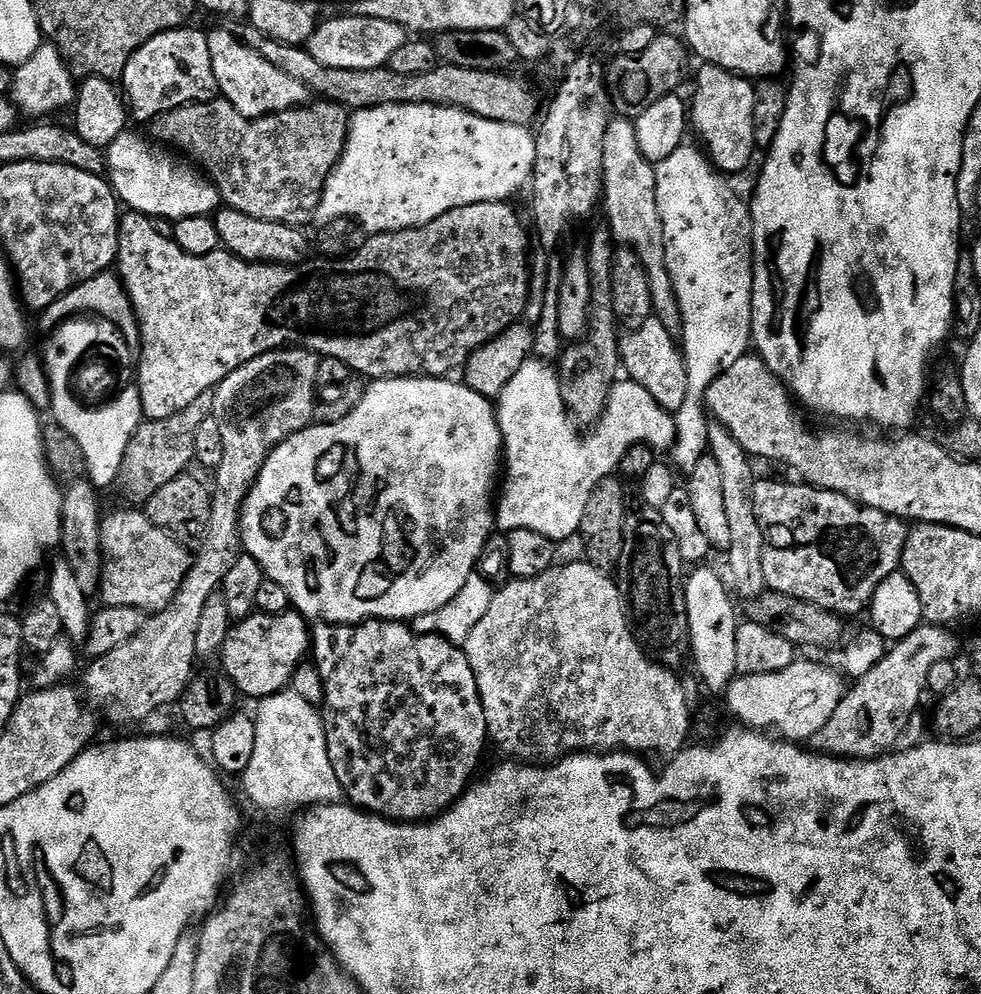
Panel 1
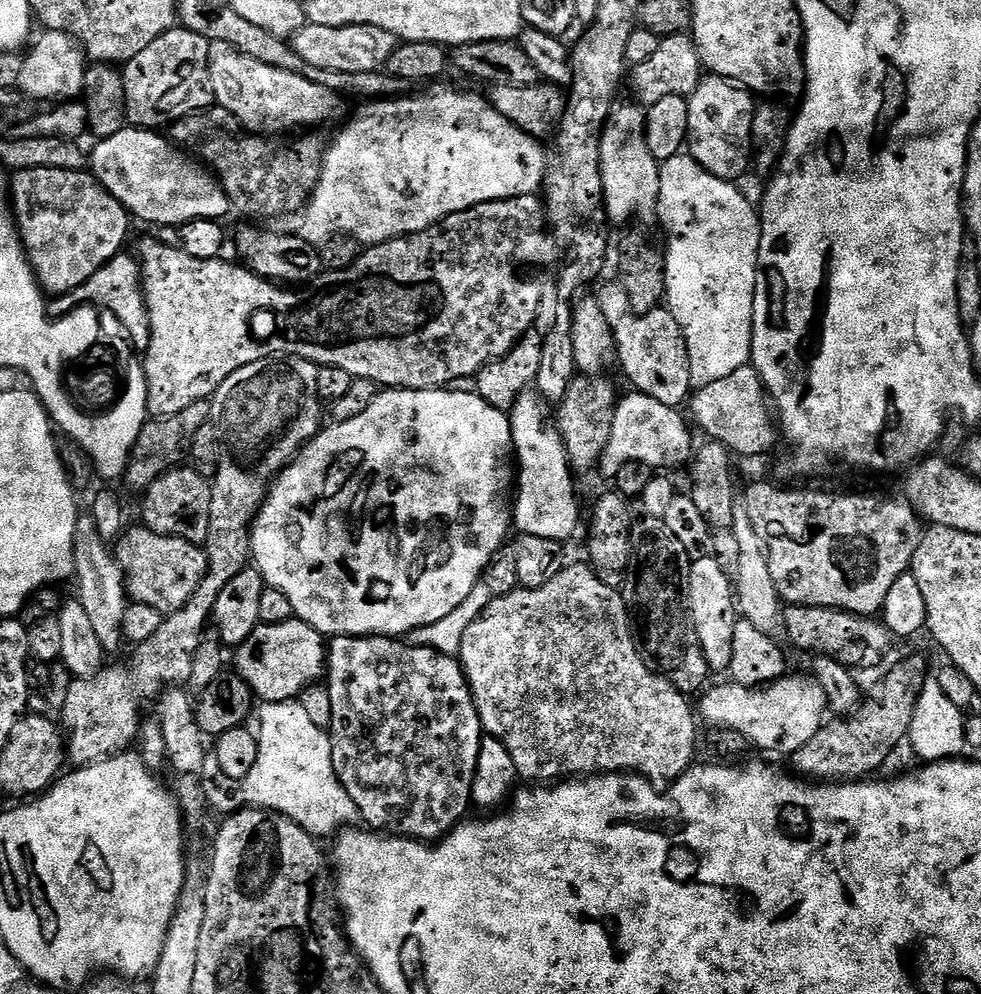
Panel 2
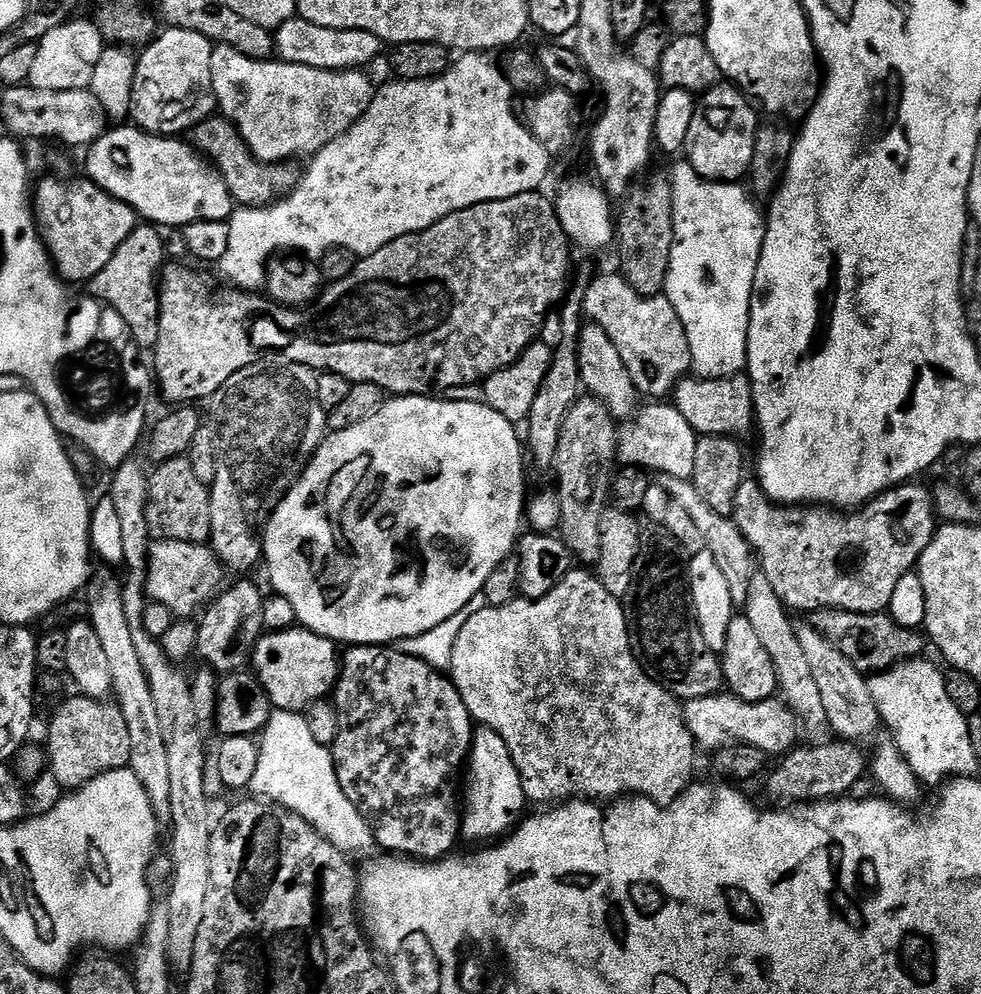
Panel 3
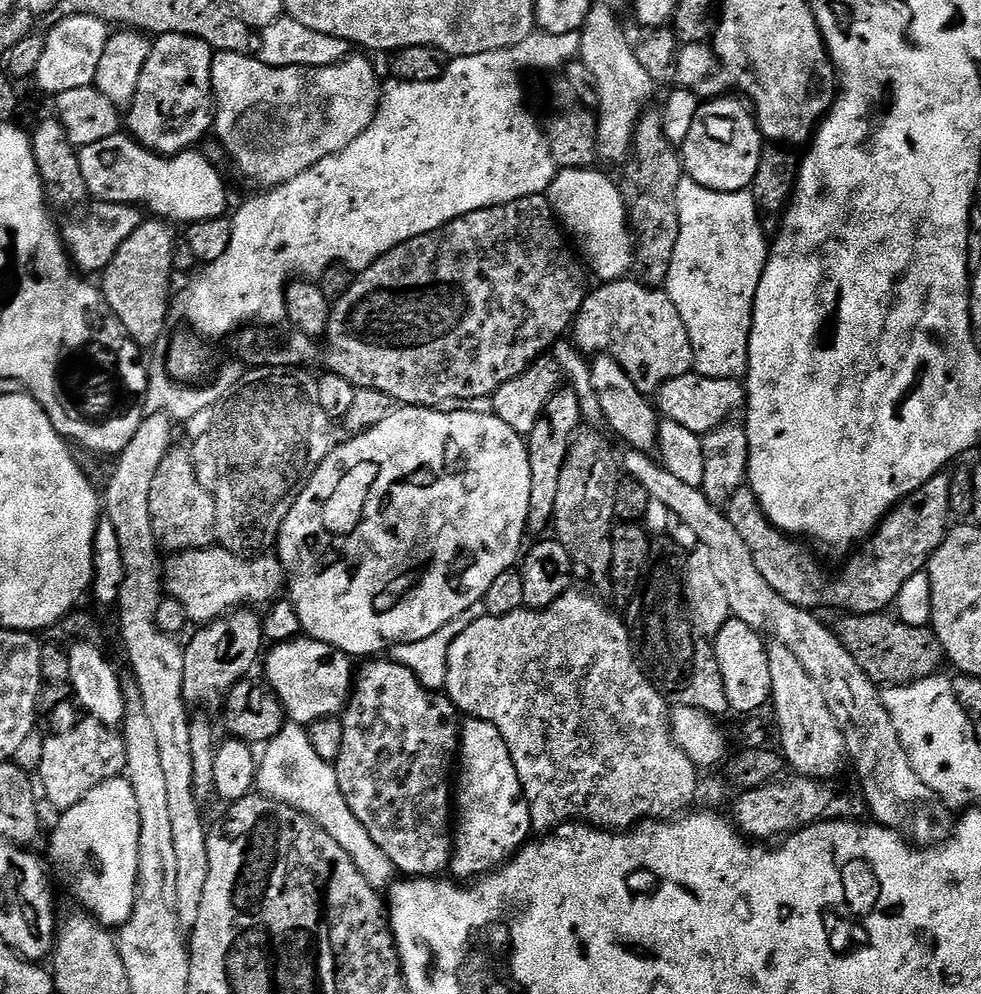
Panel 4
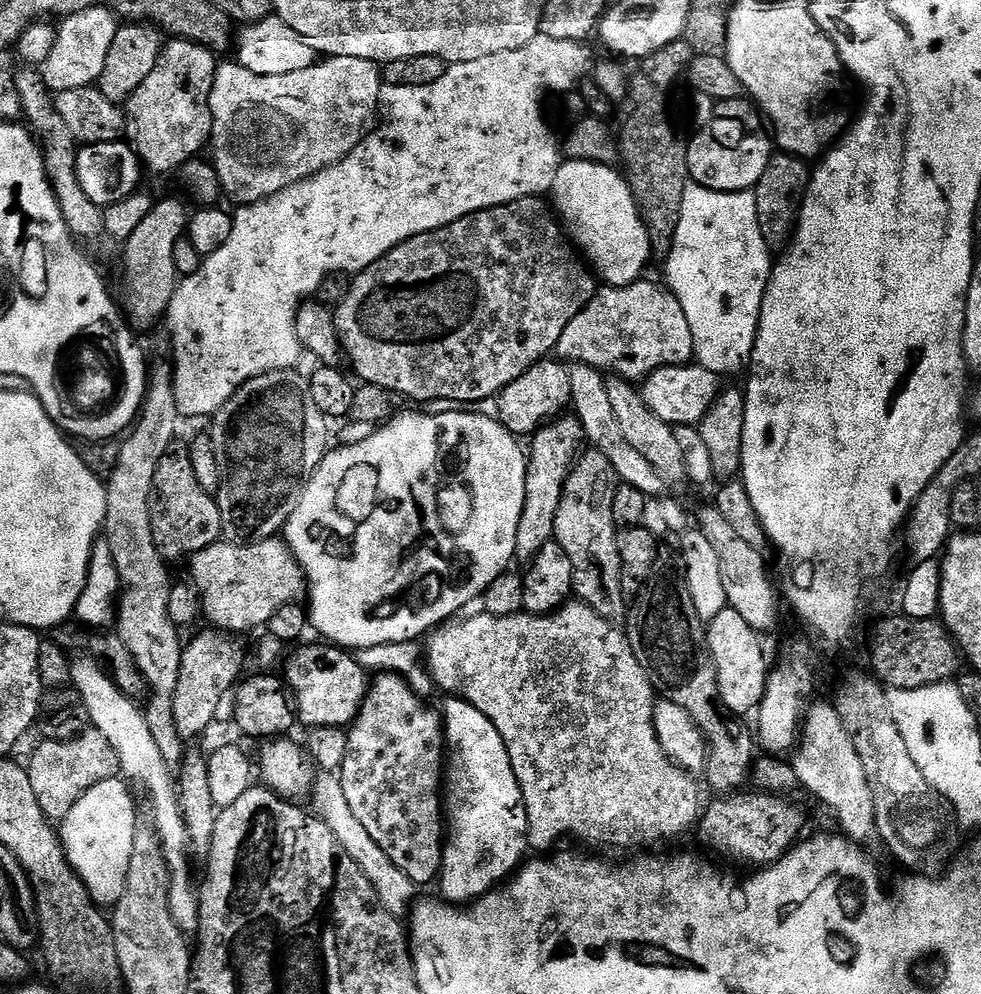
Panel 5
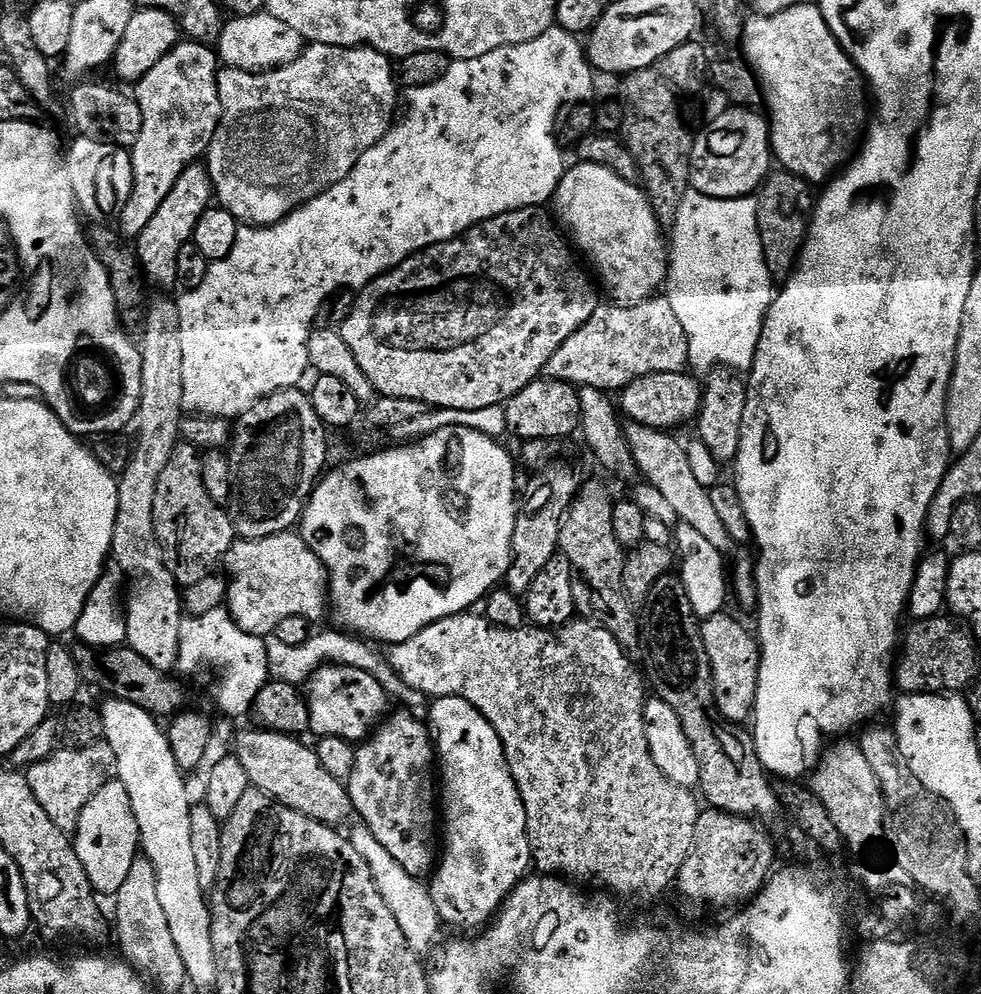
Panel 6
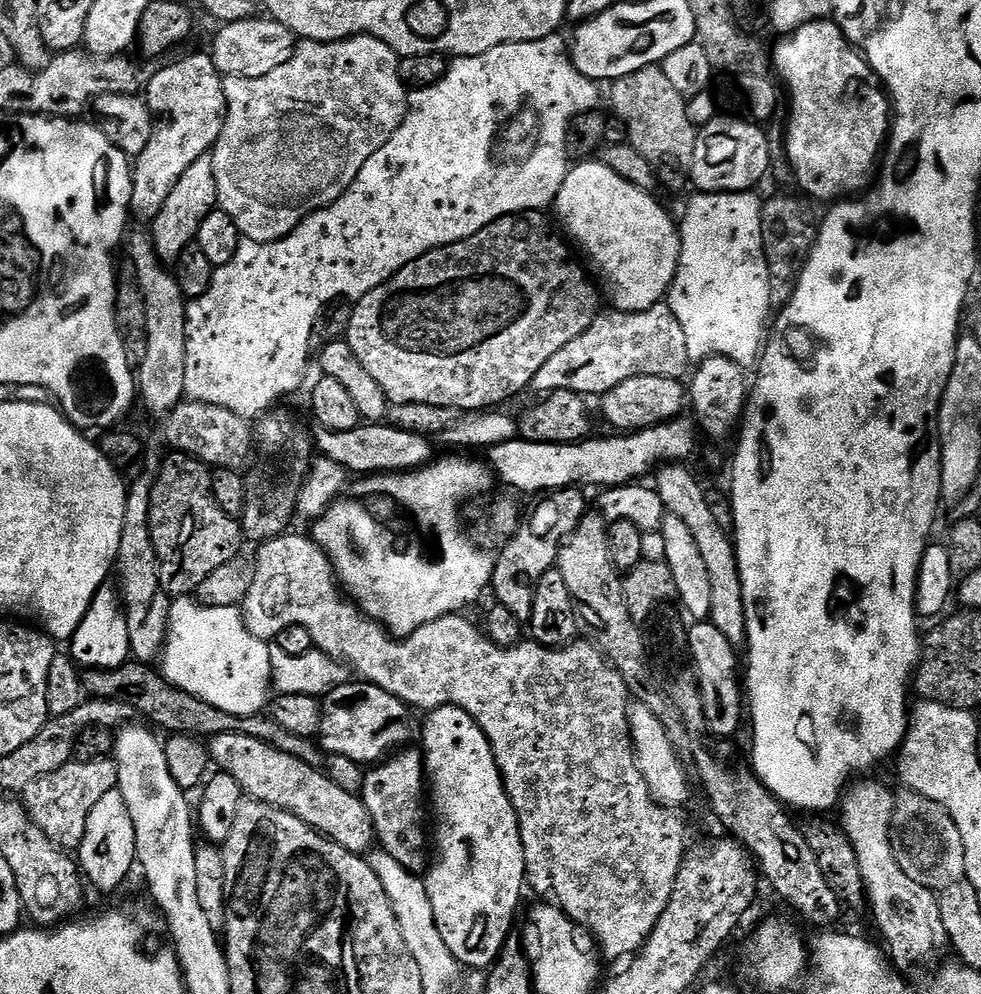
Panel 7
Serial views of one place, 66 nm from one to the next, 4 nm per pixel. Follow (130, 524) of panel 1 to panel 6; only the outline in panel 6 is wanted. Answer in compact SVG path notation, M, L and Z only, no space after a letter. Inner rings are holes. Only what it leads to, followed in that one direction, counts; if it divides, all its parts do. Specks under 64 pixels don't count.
M295 531L279 532L261 540L237 542L232 546L232 551L226 560L227 564L226 608L246 634L265 638L273 635L278 622L283 622L286 618L306 618L309 622L317 622L316 620L323 618L326 601L329 599L326 569Z

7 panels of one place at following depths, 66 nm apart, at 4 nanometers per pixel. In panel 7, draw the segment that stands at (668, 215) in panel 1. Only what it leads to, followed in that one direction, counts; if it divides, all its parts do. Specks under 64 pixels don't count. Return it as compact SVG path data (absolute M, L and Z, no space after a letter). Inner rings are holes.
M755 191L746 192L700 192L688 204L684 212L684 221L679 221L680 230L680 265L676 271L676 277L671 288L668 289L666 303L672 309L674 318L678 318L678 326L682 326L682 334L686 334L686 354L689 361L699 362L711 356L725 356L745 370L752 370L757 367L761 351L766 343L766 329L770 324L768 312L773 311L770 302L770 270L766 266L766 254L762 246L762 210L760 209L761 197L756 197Z

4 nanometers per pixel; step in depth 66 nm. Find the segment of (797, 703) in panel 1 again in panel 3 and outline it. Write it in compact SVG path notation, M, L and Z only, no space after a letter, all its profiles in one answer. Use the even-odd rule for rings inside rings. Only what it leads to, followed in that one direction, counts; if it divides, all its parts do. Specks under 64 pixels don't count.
M717 694L698 700L689 700L683 705L684 724L693 740L701 749L717 750L725 747L724 736L737 745L757 747L769 757L780 758L797 747L796 715L779 698L763 700L757 704L747 704L731 694Z

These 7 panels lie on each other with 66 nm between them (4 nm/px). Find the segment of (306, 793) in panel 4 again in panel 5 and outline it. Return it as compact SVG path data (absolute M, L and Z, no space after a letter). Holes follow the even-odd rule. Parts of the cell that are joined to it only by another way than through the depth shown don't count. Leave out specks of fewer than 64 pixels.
M332 774L321 775L315 781L310 800L316 806L315 815L323 820L326 826L330 826L330 830L334 834L334 838L338 838L342 850L346 850L346 854L350 854L350 858L354 858L354 862L358 862L358 866L374 886L382 906L386 906L386 910L392 916L407 917L417 899L415 896L418 886L410 878L406 878L406 874L402 874L402 870L398 870L398 866L394 866L394 862L390 862L390 858L386 858L382 846L378 846L374 842L374 838L370 838L370 833L362 827L362 822L358 822L358 818L354 818L354 814L350 814L350 805L346 802L346 794L342 794L339 779Z

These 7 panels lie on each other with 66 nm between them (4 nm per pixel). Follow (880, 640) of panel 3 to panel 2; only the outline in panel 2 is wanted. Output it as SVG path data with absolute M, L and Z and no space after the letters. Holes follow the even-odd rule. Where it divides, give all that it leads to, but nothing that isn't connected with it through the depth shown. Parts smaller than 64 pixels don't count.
M788 604L782 612L783 635L796 648L812 652L816 656L830 656L845 666L864 664L876 660L894 643L894 637L886 625L870 616L858 616L855 612L843 612L840 608L823 608L809 604Z

